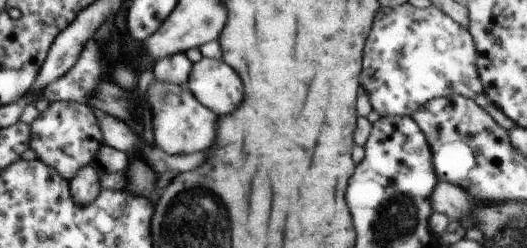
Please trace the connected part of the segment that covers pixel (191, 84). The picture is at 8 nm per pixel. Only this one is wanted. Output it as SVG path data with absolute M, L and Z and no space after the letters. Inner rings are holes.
M203 57L193 64L186 88L214 114L228 114L242 102L242 84L238 74L220 60Z

